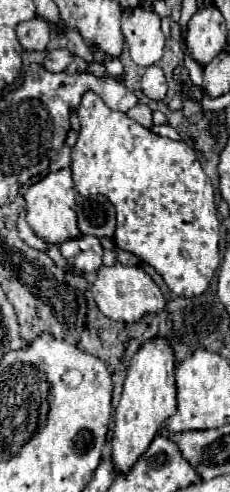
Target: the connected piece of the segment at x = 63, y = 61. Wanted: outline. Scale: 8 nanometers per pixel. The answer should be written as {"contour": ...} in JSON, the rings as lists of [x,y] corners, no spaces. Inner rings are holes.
{"contour":[[[59,48],[59,50],[49,52],[49,58],[45,58],[43,66],[49,72],[63,72],[71,62],[73,62],[73,54],[69,50],[65,50],[65,48]]]}

